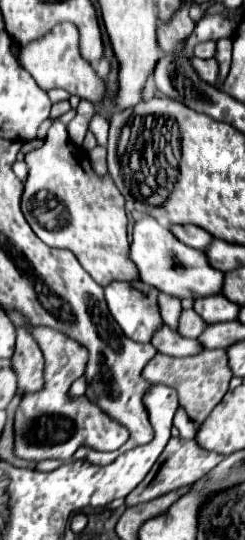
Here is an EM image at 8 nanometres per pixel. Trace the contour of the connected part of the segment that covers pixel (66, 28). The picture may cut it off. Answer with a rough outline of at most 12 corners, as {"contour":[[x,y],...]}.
{"contour":[[60,23],[18,47],[16,61],[44,91],[90,89],[78,29]]}

